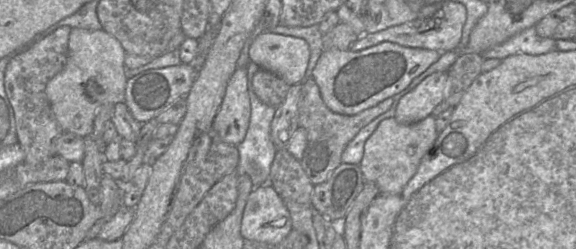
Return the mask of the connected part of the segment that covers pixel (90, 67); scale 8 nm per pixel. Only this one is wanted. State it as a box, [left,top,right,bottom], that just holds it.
[46,28,126,137]

